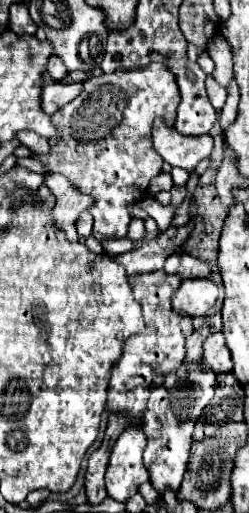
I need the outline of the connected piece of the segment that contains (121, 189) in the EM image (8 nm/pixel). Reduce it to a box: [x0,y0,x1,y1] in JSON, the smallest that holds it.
[33,63,179,241]

